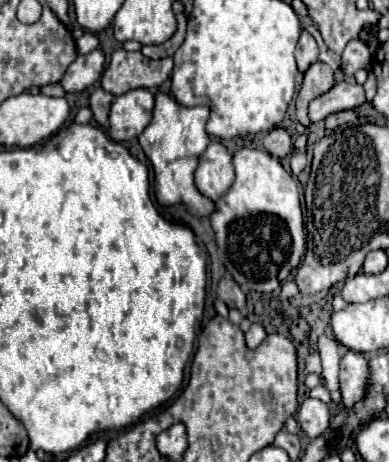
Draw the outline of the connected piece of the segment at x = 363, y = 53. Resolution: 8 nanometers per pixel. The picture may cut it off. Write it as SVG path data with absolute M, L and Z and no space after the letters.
M351 40L343 50L341 70L345 76L353 76L359 68L369 64L369 60L371 60L371 54L369 54L367 46L361 40Z

